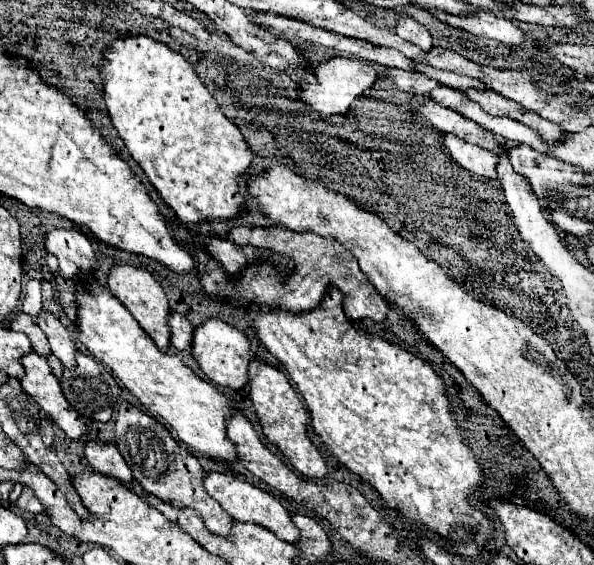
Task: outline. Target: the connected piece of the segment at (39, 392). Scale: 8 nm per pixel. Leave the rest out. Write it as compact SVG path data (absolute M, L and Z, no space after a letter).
M29 354L21 358L25 376L21 378L21 386L25 388L27 394L35 398L35 402L53 418L53 422L71 438L71 440L81 440L83 436L89 434L89 426L85 424L83 416L77 414L57 380L57 376L51 372L47 358L41 358L39 354Z

